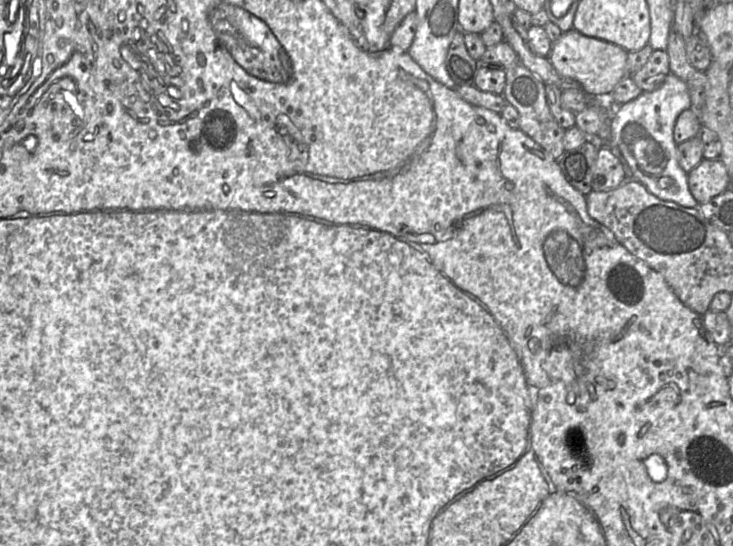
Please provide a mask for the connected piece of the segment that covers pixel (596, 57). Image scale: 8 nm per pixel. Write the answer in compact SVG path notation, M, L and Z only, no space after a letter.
M572 28L553 42L548 59L559 75L576 81L585 93L595 99L607 99L618 83L629 75L628 54L614 43L585 36Z

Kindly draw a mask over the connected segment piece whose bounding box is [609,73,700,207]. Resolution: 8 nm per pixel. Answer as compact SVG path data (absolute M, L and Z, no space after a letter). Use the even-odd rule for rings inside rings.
M669 73L663 84L654 91L642 92L637 98L617 106L610 123L610 148L618 150L623 158L626 180L634 179L646 187L657 198L672 201L684 207L698 207L689 190L688 173L678 163L677 144L673 139L675 122L684 110L690 109L691 101L687 85L672 73Z

